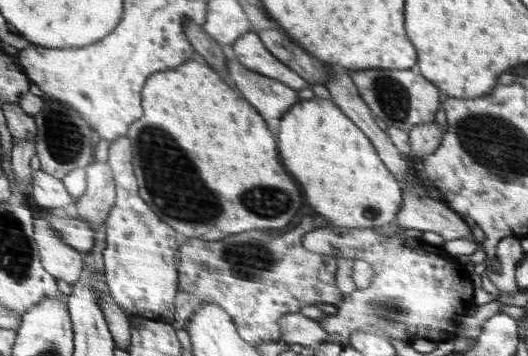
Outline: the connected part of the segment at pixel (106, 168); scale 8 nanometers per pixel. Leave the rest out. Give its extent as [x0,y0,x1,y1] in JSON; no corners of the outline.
[78,161,118,230]

